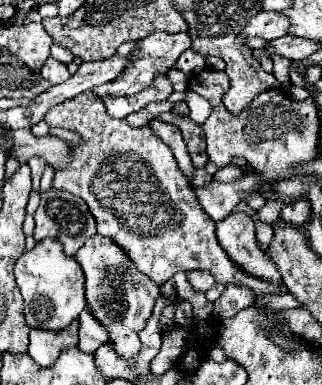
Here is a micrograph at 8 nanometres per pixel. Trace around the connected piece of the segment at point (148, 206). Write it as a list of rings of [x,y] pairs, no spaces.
[[[90,91],[52,107],[44,121],[50,127],[72,129],[82,137],[82,145],[74,149],[74,161],[66,169],[56,169],[52,185],[82,197],[96,219],[98,233],[112,237],[124,247],[138,271],[146,273],[152,281],[166,283],[176,271],[206,269],[218,283],[240,283],[256,295],[288,293],[284,283],[254,279],[228,259],[216,239],[212,219],[200,207],[170,147],[150,127],[134,129],[126,121],[110,117],[104,103]]]

